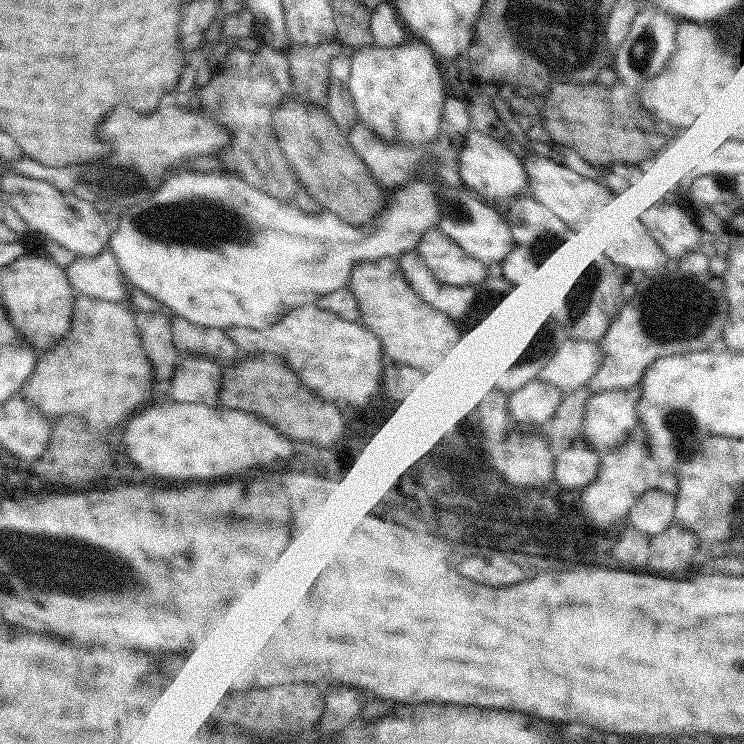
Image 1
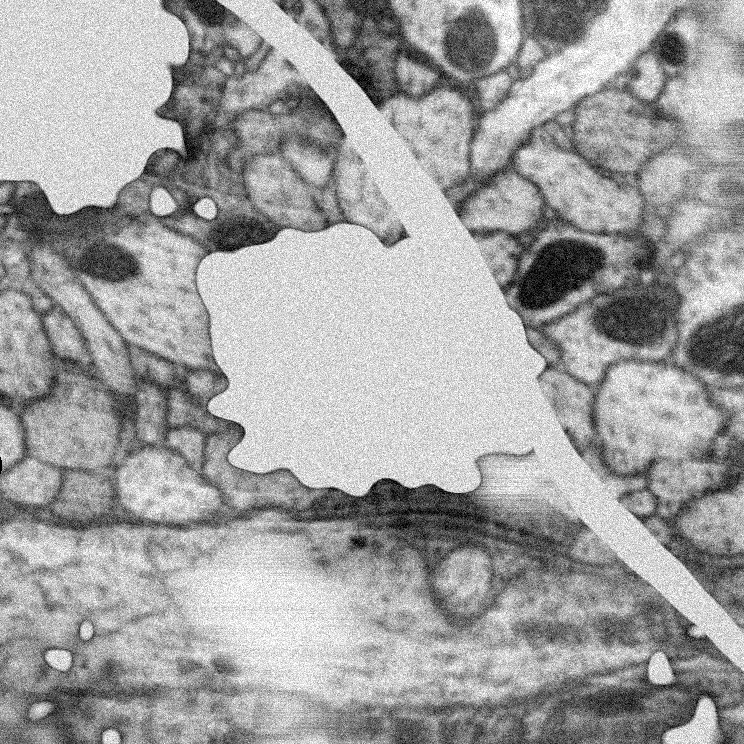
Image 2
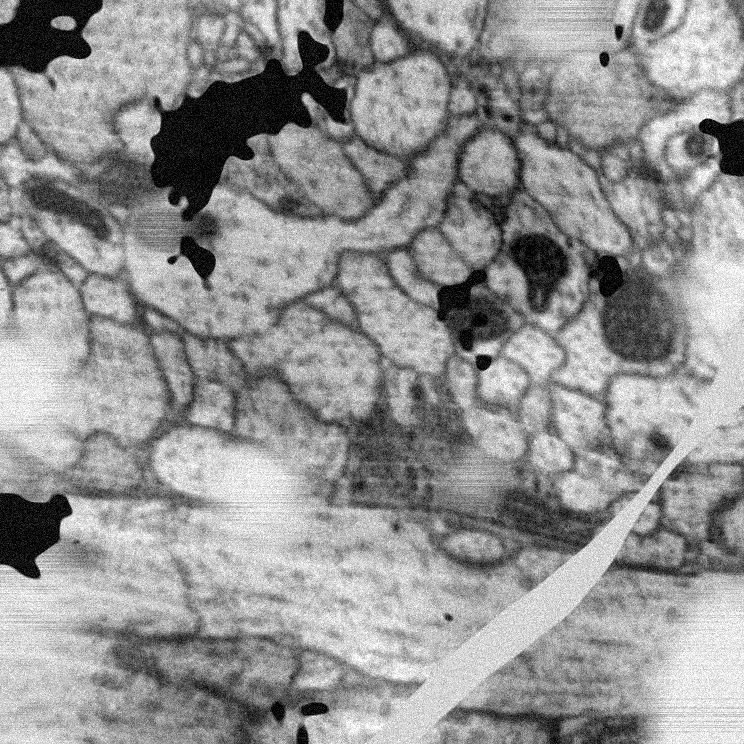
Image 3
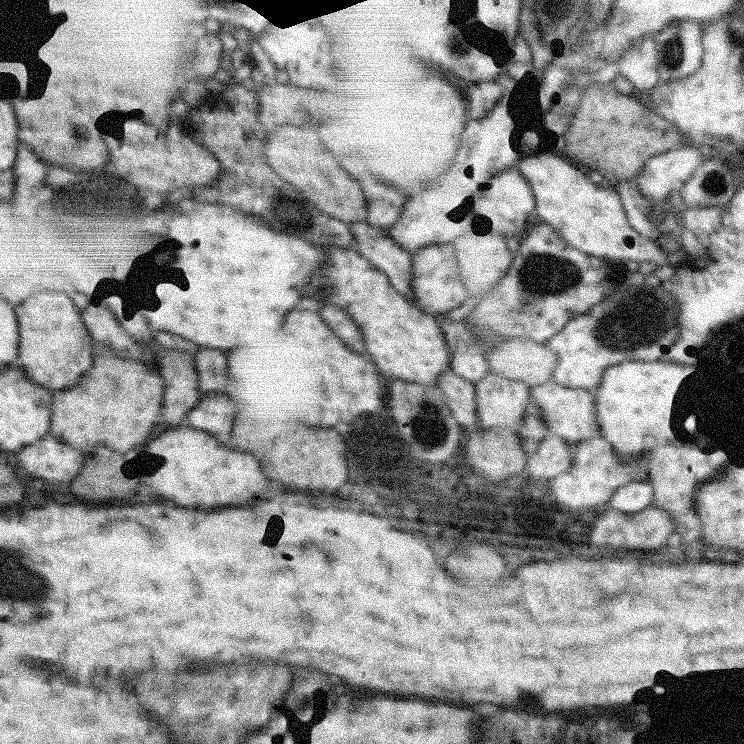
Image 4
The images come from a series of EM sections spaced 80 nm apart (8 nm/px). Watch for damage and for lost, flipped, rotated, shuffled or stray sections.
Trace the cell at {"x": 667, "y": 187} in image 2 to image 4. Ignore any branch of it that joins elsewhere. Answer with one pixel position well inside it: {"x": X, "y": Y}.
{"x": 668, "y": 172}

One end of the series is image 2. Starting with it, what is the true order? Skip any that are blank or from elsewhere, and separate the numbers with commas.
2, 4, 3, 1

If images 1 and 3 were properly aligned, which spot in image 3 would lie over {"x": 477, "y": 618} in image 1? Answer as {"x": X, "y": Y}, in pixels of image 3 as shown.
{"x": 462, "y": 594}

